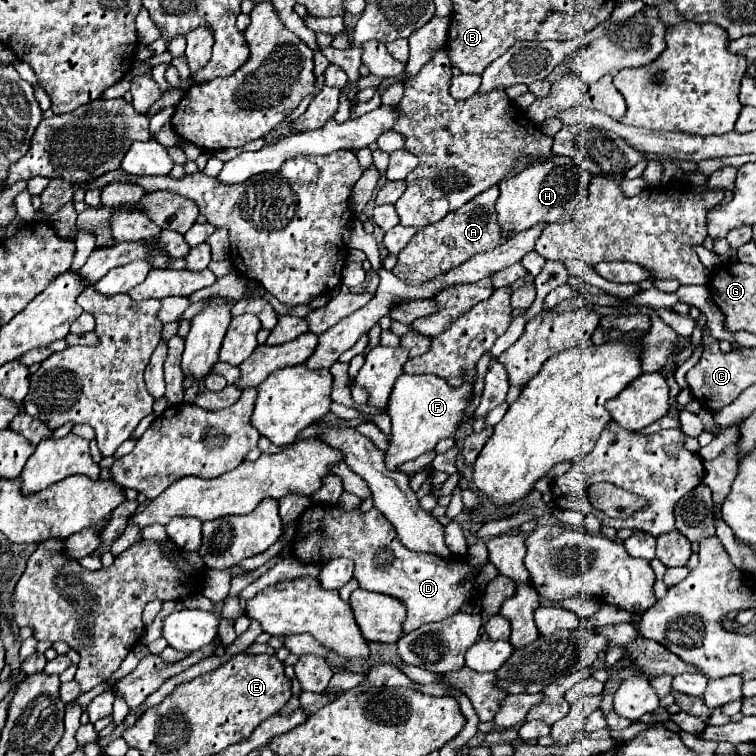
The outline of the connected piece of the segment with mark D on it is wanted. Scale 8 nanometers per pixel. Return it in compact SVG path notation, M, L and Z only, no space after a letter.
M331 503L311 505L299 521L297 535L291 543L293 555L303 559L303 563L315 561L331 561L337 555L349 557L355 561L355 579L361 589L387 593L397 597L407 607L407 619L403 623L403 631L409 633L425 623L437 623L445 617L451 617L461 611L465 603L469 603L475 593L475 581L479 573L469 565L467 557L453 555L451 559L443 559L435 553L415 553L409 551L397 539L393 525L385 519L383 513L371 509L361 513L353 511L337 511Z

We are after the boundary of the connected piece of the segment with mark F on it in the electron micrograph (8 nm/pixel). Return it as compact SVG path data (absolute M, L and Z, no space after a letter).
M403 373L395 387L393 397L389 399L389 417L391 417L391 439L385 453L387 469L397 471L403 463L417 459L427 451L435 451L441 439L453 437L459 429L465 409L473 399L473 383L463 381L463 385L451 387L445 379L437 375L407 375Z

